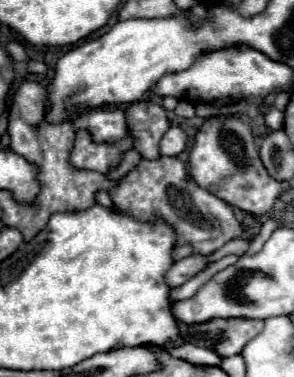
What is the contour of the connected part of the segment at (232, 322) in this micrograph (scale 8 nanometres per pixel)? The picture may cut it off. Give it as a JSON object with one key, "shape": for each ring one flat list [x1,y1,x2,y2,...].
{"shape":[[230,318,230,320,210,320,200,326,200,334,212,334,220,340,216,346,216,352,220,356,234,356,240,354,248,340,252,340,260,330,264,328,262,320,242,320,242,318]]}

